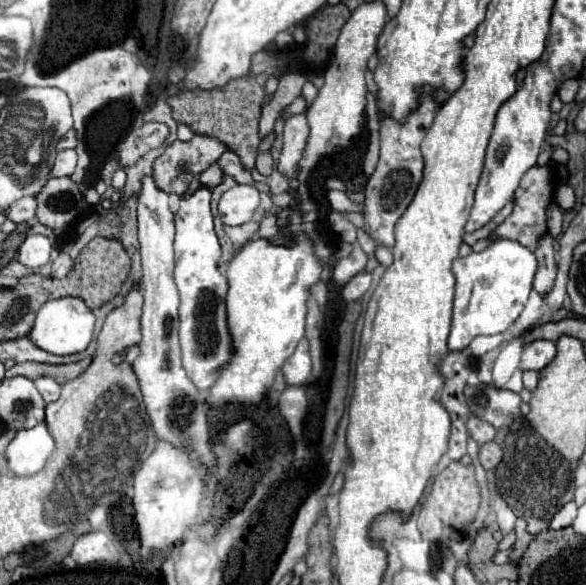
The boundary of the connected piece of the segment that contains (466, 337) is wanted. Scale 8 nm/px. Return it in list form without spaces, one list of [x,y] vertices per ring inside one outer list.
[[[498,240],[484,252],[472,252],[464,258],[456,258],[452,264],[452,272],[456,276],[456,294],[448,348],[452,352],[464,350],[476,336],[500,334],[514,324],[528,302],[536,270],[538,260],[534,252],[516,240]]]

